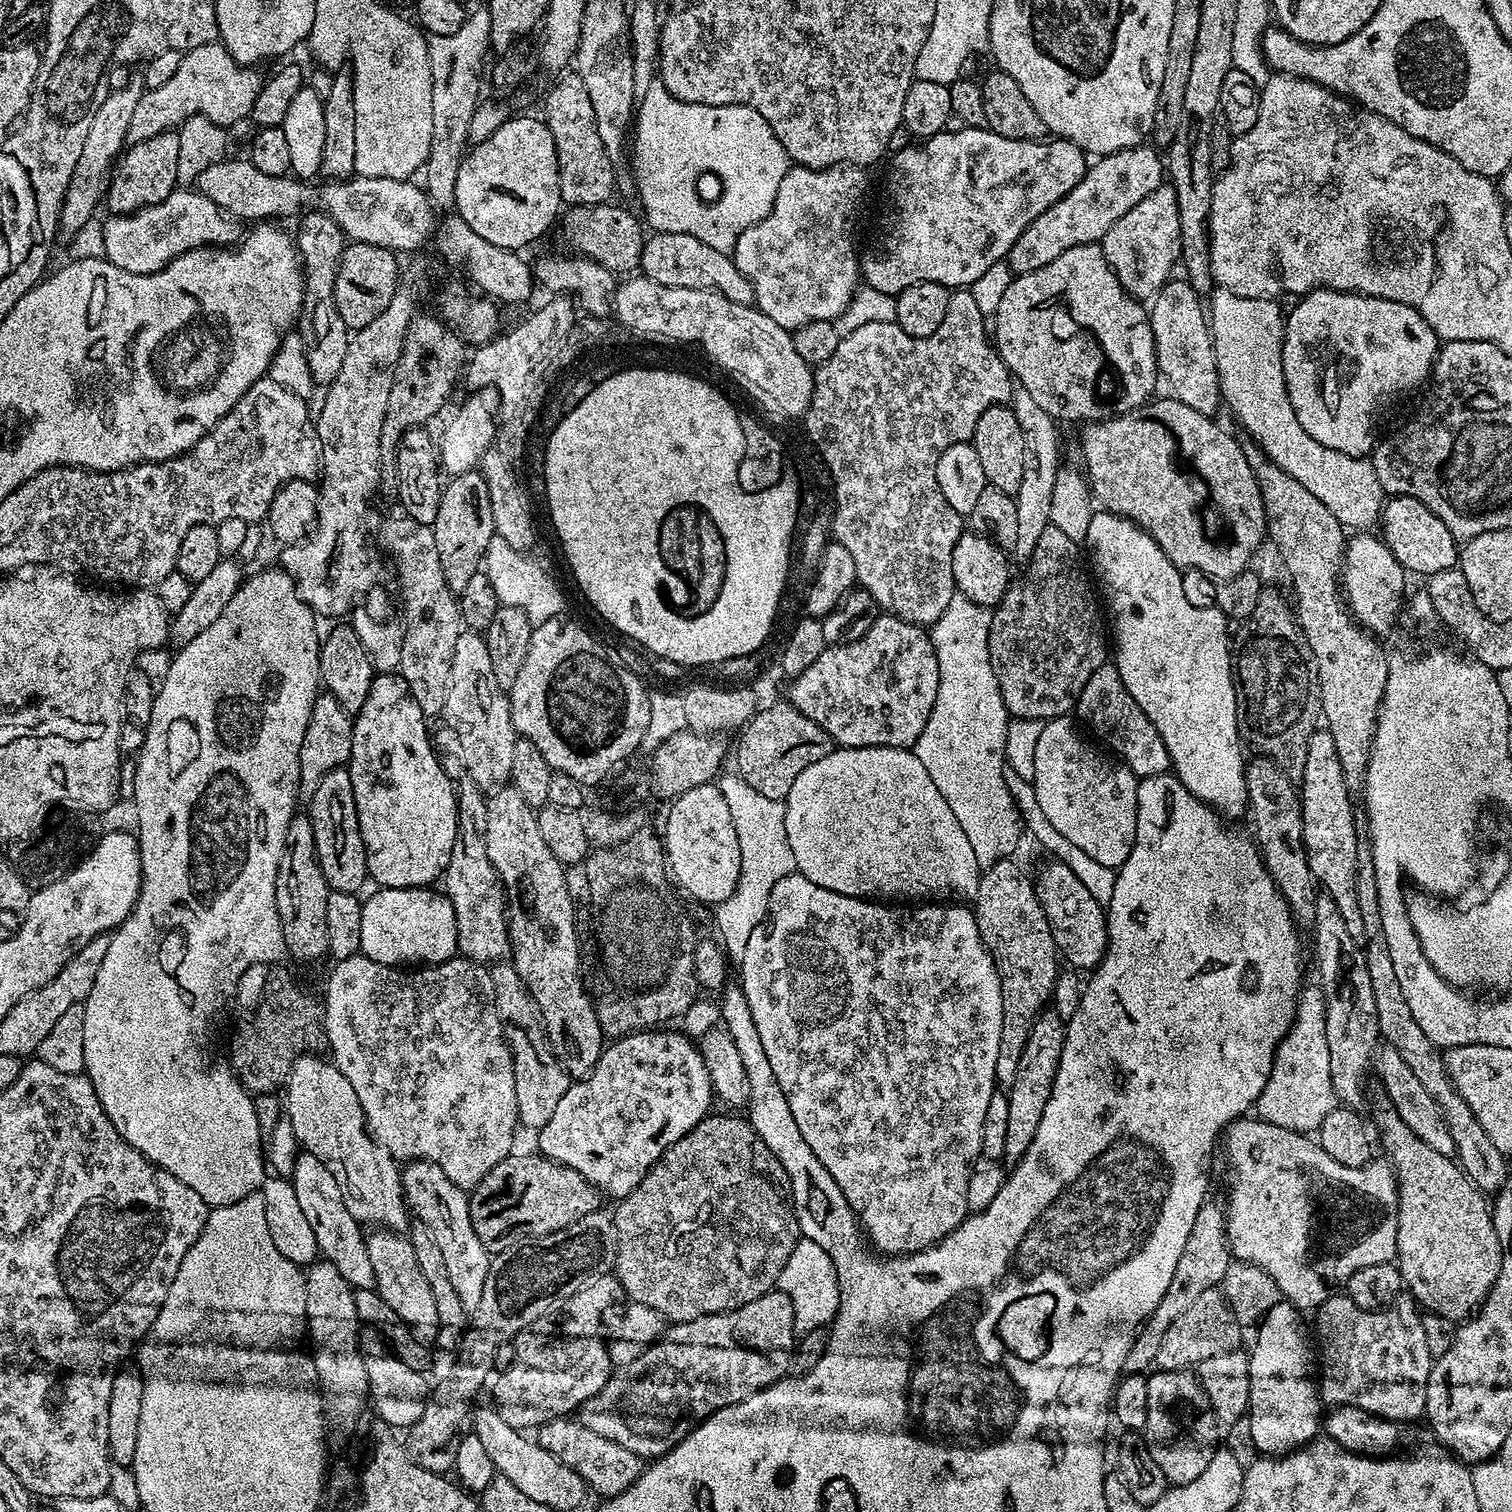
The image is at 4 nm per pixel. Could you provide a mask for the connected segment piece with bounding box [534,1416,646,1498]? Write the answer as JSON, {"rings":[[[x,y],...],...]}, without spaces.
{"rings":[[[559,1416],[546,1422],[540,1425],[534,1440],[542,1450],[549,1451],[559,1462],[580,1475],[587,1487],[593,1493],[596,1491],[600,1498],[622,1494],[622,1490],[632,1485],[646,1467],[638,1454],[626,1450],[626,1446],[618,1446],[618,1442],[610,1442],[610,1438],[602,1438],[602,1434],[594,1434],[594,1430],[590,1430],[590,1426],[578,1418]]]}

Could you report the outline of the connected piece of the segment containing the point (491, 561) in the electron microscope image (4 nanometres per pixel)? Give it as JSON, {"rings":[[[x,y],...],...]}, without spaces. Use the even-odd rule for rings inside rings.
{"rings":[[[495,536],[483,558],[482,568],[490,578],[497,603],[501,607],[514,606],[522,610],[530,624],[536,627],[561,617],[565,613],[566,598],[555,580],[529,558],[529,555],[514,550],[504,539]]]}

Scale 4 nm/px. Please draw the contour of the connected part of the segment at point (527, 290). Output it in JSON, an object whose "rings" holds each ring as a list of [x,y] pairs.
{"rings":[[[448,214],[440,224],[440,229],[436,232],[436,248],[440,251],[440,256],[448,264],[453,264],[456,268],[461,268],[485,297],[493,301],[504,304],[520,304],[523,300],[528,300],[532,296],[532,284],[534,288],[534,272],[523,260],[519,251],[511,248],[499,248],[486,238],[478,238],[470,226],[461,216]]]}

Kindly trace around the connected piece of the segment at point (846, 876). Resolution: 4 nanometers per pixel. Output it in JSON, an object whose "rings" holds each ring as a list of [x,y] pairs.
{"rings":[[[837,747],[830,754],[826,754],[826,758],[806,766],[806,770],[802,770],[798,778],[794,778],[794,786],[790,786],[790,794],[784,801],[784,809],[786,838],[790,842],[790,850],[794,850],[796,871],[801,876],[810,878],[810,882],[826,886],[826,890],[861,898],[883,898],[888,902],[972,902],[976,899],[982,871],[978,858],[974,858],[974,849],[970,846],[966,833],[962,831],[962,826],[958,826],[954,810],[946,806],[946,798],[942,798],[938,786],[934,786],[934,778],[926,774],[926,766],[922,766],[915,751],[907,748]]]}

